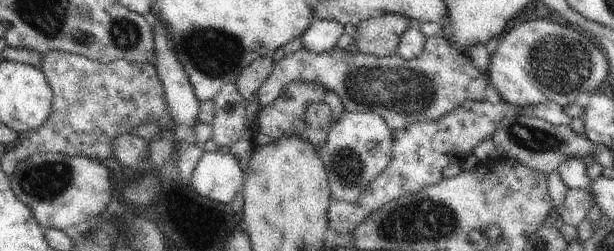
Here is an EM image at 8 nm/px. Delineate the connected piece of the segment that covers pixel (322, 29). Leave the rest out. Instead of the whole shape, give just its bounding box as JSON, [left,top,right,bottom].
[302,20,346,52]

